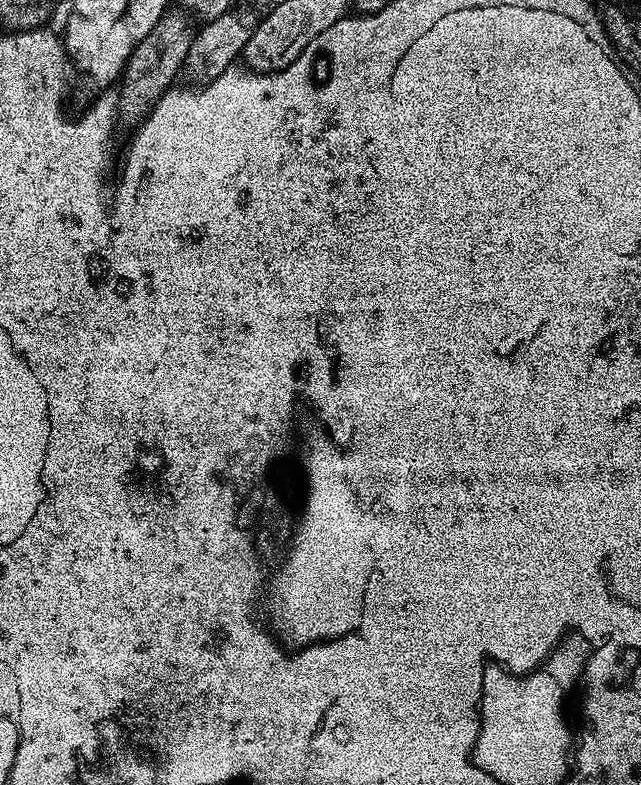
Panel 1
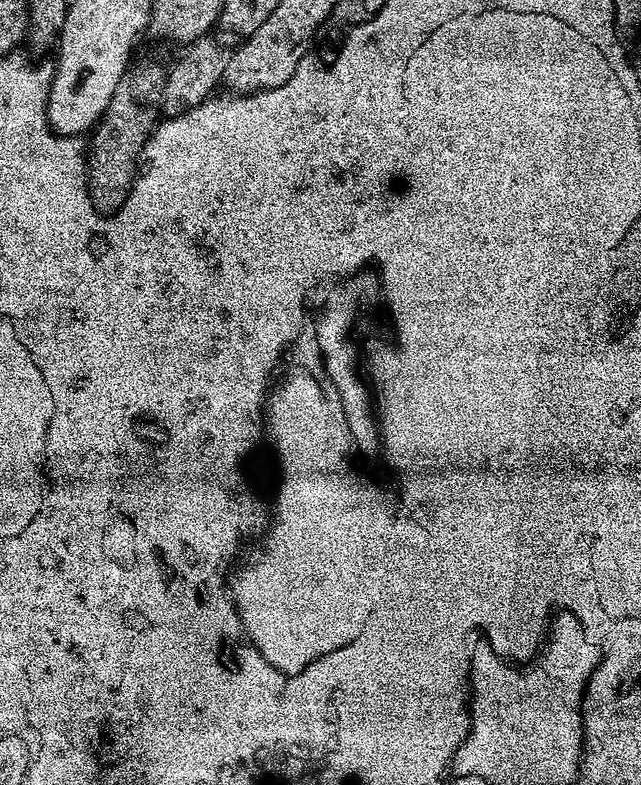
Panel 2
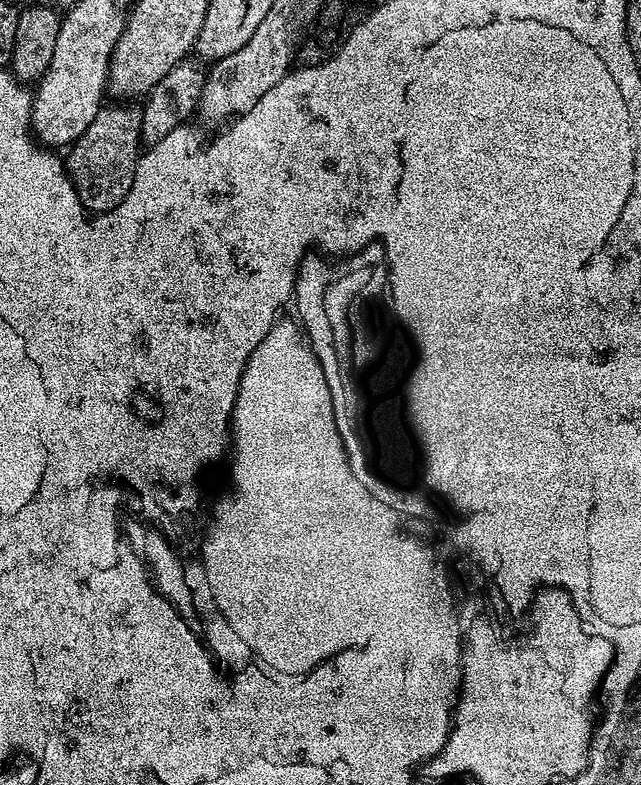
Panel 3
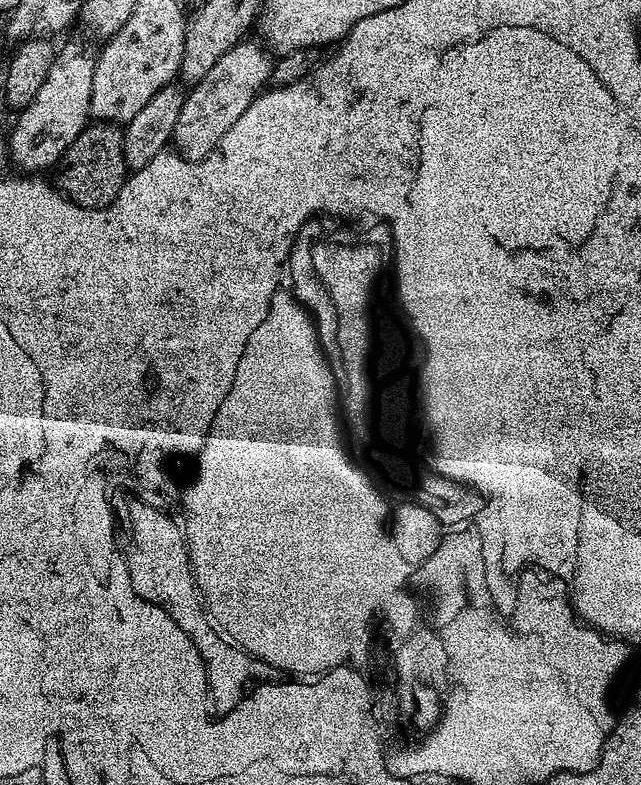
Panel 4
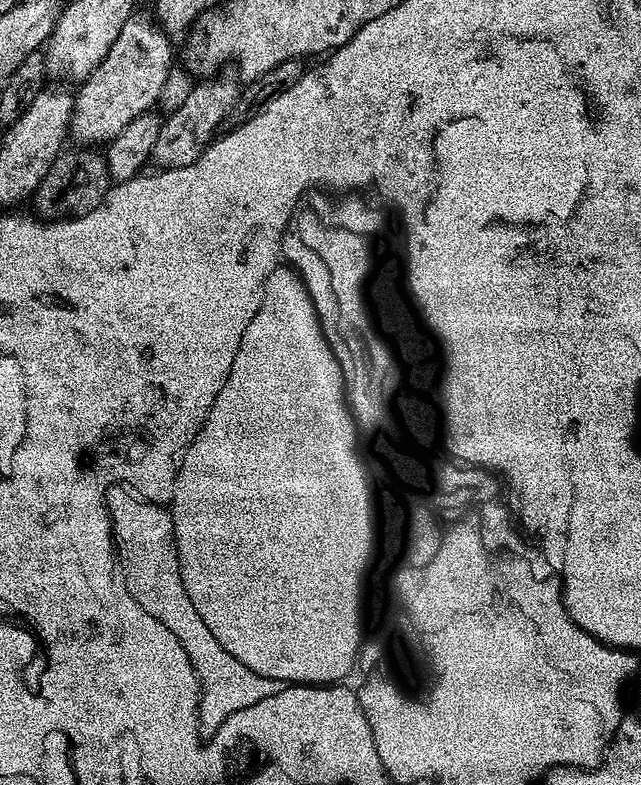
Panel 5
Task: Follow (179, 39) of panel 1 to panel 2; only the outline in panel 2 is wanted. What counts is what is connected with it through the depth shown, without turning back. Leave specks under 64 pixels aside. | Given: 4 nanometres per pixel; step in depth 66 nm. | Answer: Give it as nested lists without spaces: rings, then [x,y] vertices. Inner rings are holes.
[[[150,58],[133,61],[114,92],[109,106],[104,111],[102,119],[90,133],[90,143],[86,148],[86,163],[88,165],[88,192],[92,196],[92,203],[100,210],[115,210],[121,208],[130,194],[132,184],[136,180],[136,166],[140,162],[140,152],[148,141],[148,135],[156,126],[162,108],[165,78],[167,69],[158,61]]]

